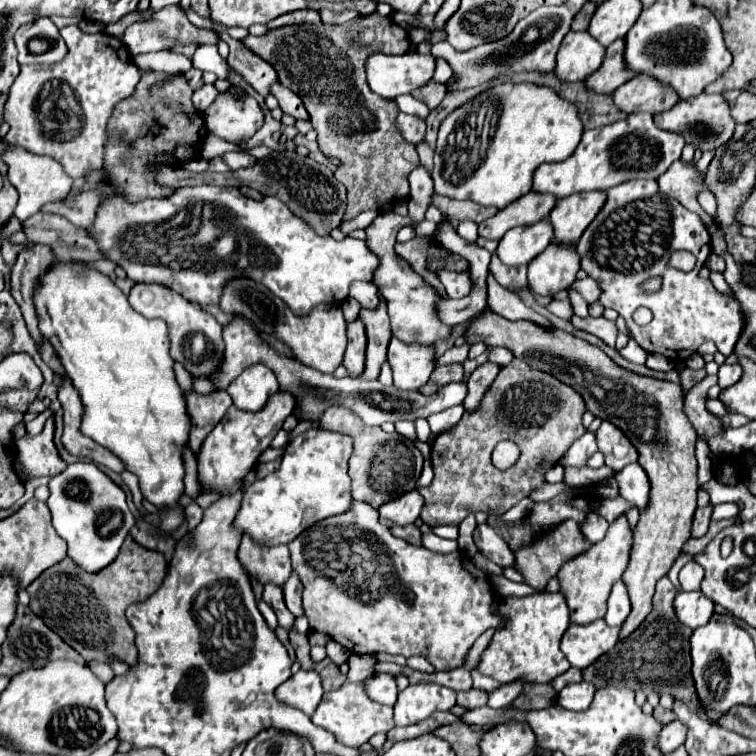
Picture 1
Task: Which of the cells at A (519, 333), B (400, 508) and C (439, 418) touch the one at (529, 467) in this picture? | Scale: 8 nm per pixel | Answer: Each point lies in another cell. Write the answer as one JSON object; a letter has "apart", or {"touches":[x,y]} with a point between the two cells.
{"A":{"touches":[556,378]},"B":{"touches":[424,501]},"C":{"touches":[453,426]}}

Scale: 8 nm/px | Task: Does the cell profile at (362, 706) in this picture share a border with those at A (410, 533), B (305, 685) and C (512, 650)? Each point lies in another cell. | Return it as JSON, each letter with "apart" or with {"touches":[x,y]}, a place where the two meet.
{"A":"apart","B":{"touches":[317,705]},"C":"apart"}

